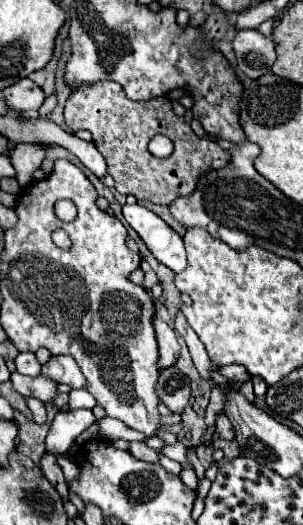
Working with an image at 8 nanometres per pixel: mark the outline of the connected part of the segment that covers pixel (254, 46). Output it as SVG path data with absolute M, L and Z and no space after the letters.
M257 29L239 31L233 39L233 49L237 55L237 69L251 79L259 79L263 73L269 73L277 59L273 41Z

